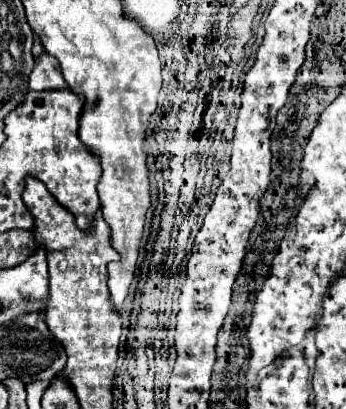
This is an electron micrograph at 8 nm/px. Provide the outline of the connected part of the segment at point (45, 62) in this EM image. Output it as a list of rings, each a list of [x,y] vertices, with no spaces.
[[[41,54],[29,76],[31,90],[67,90],[67,82],[61,76],[59,62],[49,54]]]

